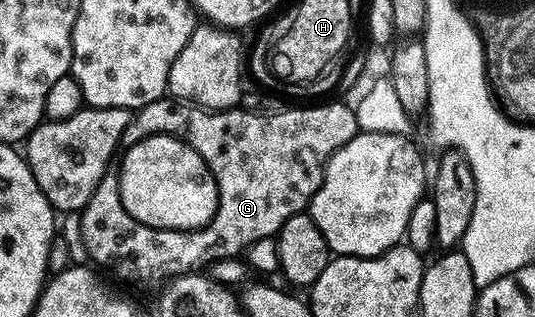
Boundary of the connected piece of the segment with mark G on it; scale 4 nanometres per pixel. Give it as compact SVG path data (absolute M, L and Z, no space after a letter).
M170 96L153 100L153 104L145 104L132 113L125 132L121 132L120 147L135 145L151 134L174 135L187 142L204 158L205 164L216 178L219 189L216 214L199 229L158 230L147 227L135 220L122 206L119 198L119 175L108 172L103 175L93 196L89 196L78 215L83 246L96 267L104 266L117 277L124 278L127 282L136 282L139 286L155 286L158 282L167 284L183 274L202 271L217 260L246 255L247 249L257 244L257 240L275 238L289 216L297 216L310 207L313 196L323 183L327 161L358 133L360 128L355 111L343 102L323 102L320 106L303 106L300 110L280 108L273 114L258 114L242 108L204 110L193 102L180 102Z

